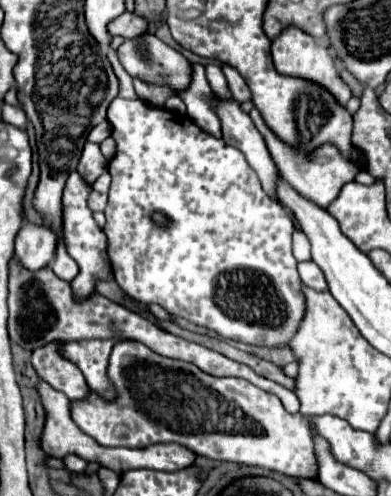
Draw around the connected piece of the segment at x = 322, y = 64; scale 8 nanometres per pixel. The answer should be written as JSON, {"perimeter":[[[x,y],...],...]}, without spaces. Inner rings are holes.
{"perimeter":[[[290,25],[290,27],[282,29],[282,33],[272,41],[272,59],[274,59],[274,65],[276,65],[278,73],[314,81],[314,83],[326,87],[342,105],[346,105],[348,99],[352,97],[350,87],[348,87],[348,85],[342,81],[342,77],[338,75],[338,69],[336,69],[336,65],[334,65],[336,57],[330,55],[330,49],[316,45],[314,37],[310,37],[306,31],[298,29],[298,27],[292,27],[292,25]]]}

